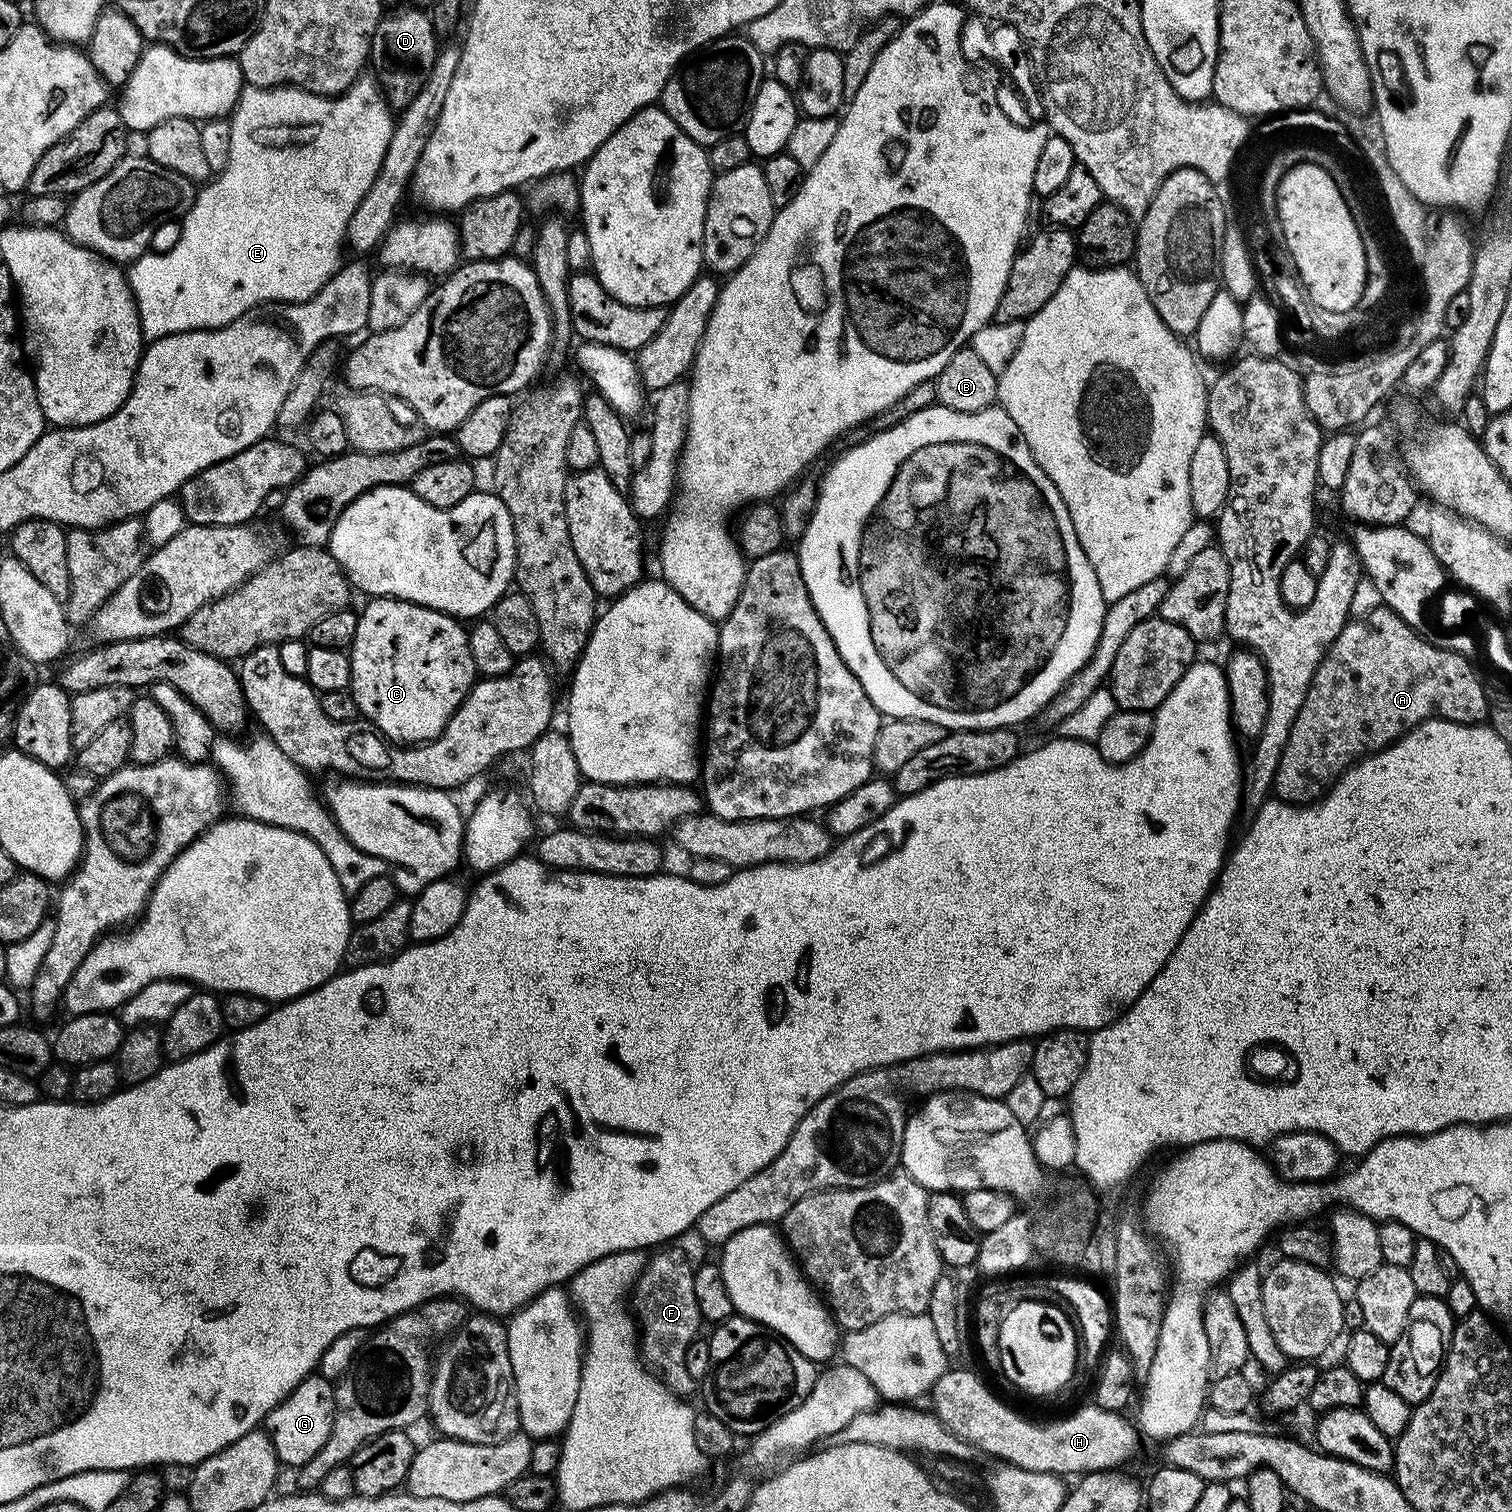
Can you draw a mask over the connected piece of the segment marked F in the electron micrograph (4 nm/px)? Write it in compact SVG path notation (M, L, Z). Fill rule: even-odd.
M668 1250L657 1251L655 1254L652 1254L657 1254L657 1256L649 1255L647 1257L644 1269L641 1270L636 1283L632 1285L632 1291L630 1293L630 1308L634 1313L634 1319L638 1325L638 1347L640 1350L640 1359L644 1361L645 1365L647 1365L655 1375L660 1377L660 1381L663 1382L667 1388L676 1393L677 1397L688 1398L688 1395L690 1395L695 1388L697 1391L698 1384L697 1381L690 1378L690 1374L686 1371L686 1362L684 1361L686 1358L686 1346L690 1346L690 1342L701 1335L700 1324L702 1325L702 1317L698 1310L698 1298L694 1298L694 1264L689 1257L685 1256L684 1253L679 1250L673 1250L673 1252L664 1251Z

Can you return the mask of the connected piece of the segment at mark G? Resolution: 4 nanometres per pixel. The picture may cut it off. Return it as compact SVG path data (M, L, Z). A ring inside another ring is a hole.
M313 1374L289 1394L274 1410L268 1412L266 1431L270 1442L274 1442L276 1457L281 1465L288 1464L293 1470L304 1467L322 1446L326 1446L326 1438L330 1438L330 1426L336 1409L336 1390L333 1381L319 1374Z

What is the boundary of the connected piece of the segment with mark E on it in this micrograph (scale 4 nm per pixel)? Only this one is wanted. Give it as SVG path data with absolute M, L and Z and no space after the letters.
M368 79L356 80L341 96L319 96L295 86L282 88L245 86L242 88L236 106L230 113L230 158L224 169L197 191L194 206L182 217L178 246L174 246L174 250L169 252L149 250L132 261L127 269L128 284L132 287L132 293L136 299L140 325L149 341L179 332L195 332L197 328L224 328L242 314L249 312L251 308L258 308L261 304L273 302L302 304L314 294L318 294L318 290L322 290L325 282L342 265L340 247L345 247L348 223L350 218L354 218L354 212L358 210L358 204L362 202L362 198L366 198L366 192L370 190L382 166L382 158L386 158L386 150L390 146L392 137L393 109L379 83L375 79Z

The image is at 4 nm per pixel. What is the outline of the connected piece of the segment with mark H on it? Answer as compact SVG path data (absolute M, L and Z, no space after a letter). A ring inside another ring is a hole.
M949 1367L934 1382L931 1396L933 1406L931 1411L941 1422L950 1429L953 1434L964 1440L973 1449L985 1452L993 1456L993 1461L1013 1464L1022 1470L1034 1470L1035 1472L1052 1472L1061 1478L1068 1478L1071 1472L1075 1474L1087 1474L1089 1472L1107 1472L1117 1469L1123 1460L1128 1460L1136 1452L1136 1440L1138 1441L1137 1429L1133 1423L1127 1420L1127 1415L1102 1410L1094 1402L1088 1402L1085 1408L1064 1416L1061 1420L1052 1420L1049 1424L1035 1424L1024 1416L1019 1416L1008 1404L1003 1404L978 1377L964 1368Z

